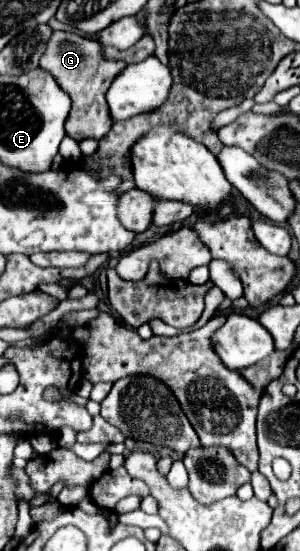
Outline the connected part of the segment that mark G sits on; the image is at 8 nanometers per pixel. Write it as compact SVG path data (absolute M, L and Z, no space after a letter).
M52 32L40 58L40 68L50 72L58 86L72 98L72 110L66 120L66 134L78 142L84 138L100 140L102 136L106 136L112 128L106 90L110 88L112 80L126 68L126 62L106 60L102 54L102 46L96 40L88 40L70 32Z

